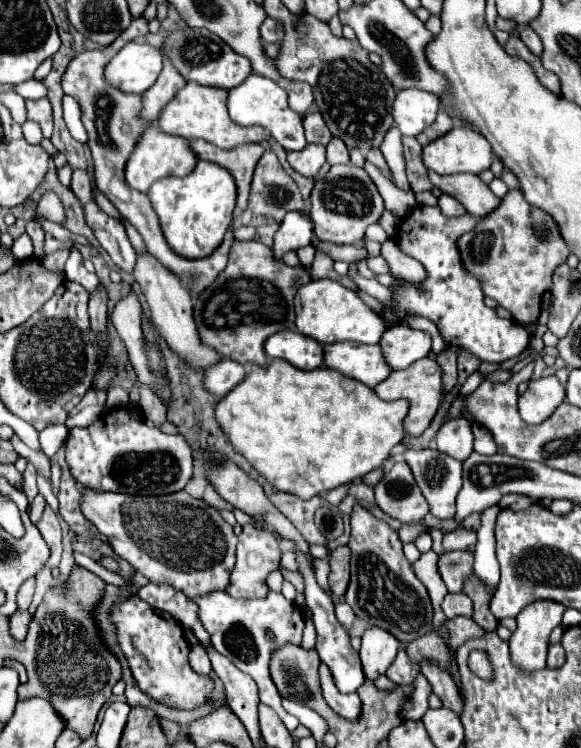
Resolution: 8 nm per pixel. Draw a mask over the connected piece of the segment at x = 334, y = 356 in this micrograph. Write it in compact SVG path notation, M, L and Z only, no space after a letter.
M339 342L327 344L325 350L325 366L333 368L349 378L355 378L369 388L375 388L383 382L393 370L389 368L379 344L355 344L355 342Z

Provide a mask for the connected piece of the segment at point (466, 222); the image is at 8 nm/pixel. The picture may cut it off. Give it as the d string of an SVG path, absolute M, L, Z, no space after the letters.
M417 206L415 212L399 224L399 248L425 266L427 280L419 286L401 280L401 286L393 288L397 308L385 306L387 314L383 318L387 324L401 324L403 312L413 312L437 324L443 340L447 342L447 350L435 356L443 368L445 392L457 384L457 348L469 350L483 362L505 362L519 356L529 344L529 334L523 326L519 326L515 320L499 318L495 310L485 306L481 280L463 268L457 240L465 232L471 232L475 224L477 218L469 214L463 214L459 218L443 216L439 206Z

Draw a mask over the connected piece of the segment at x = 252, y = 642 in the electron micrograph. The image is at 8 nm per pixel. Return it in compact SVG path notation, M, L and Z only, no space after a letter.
M211 592L211 594L196 596L192 601L198 605L198 616L203 628L209 632L211 642L217 652L227 656L239 670L247 672L255 684L259 686L259 698L263 704L271 706L289 732L299 726L299 720L283 710L279 690L275 688L269 674L269 660L275 650L283 648L283 644L301 644L303 634L303 612L297 604L283 598L283 594L269 592L267 598L261 600L239 600L231 598L227 592Z

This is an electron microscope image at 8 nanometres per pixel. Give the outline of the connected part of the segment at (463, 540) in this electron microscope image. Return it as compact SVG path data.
M455 530L447 532L443 538L443 548L447 550L465 550L465 552L475 552L477 544L477 534L471 530Z

